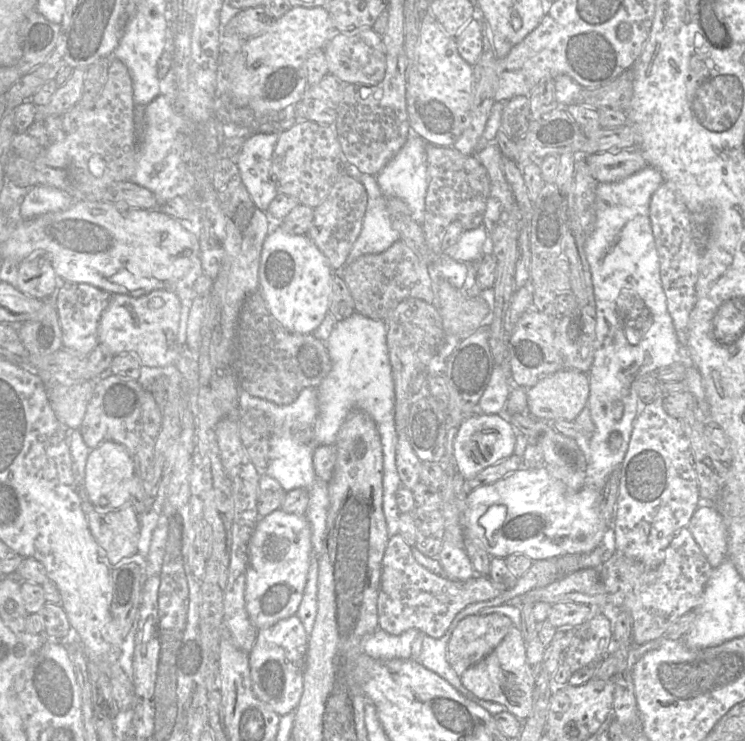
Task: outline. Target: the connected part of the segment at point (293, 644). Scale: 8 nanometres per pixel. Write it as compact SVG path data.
M295 613L268 628L258 629L256 641L249 653L251 679L256 695L281 716L292 711L299 702L309 636Z

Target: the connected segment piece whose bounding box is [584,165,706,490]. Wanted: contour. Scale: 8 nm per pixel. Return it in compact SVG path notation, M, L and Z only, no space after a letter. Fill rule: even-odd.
M646 165L623 180L599 182L596 189L596 225L585 242L584 250L592 274L597 319L588 399L595 430L588 437L590 462L586 485L598 490L603 490L609 476L620 468L625 458L634 422L641 411L638 384L645 375L656 374L658 369L674 363L683 363L686 366L686 389L694 395L706 421L705 387L699 370L691 362L688 350L680 346L668 312L649 218L651 196L663 182L660 171ZM644 313L651 316L652 325L638 344L631 344L626 337L626 328L635 330L634 324L641 326L639 321ZM615 431L623 437L623 443L617 450L611 449L609 445L611 434Z

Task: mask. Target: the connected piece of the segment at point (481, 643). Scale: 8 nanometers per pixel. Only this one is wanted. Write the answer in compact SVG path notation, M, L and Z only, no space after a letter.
M500 613L467 616L450 637L447 647L449 664L461 676L498 647L512 626L512 620Z

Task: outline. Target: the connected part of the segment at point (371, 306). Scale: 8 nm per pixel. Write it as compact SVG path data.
M401 239L379 254L363 255L342 269L342 278L354 301L355 311L373 320L385 320L389 313L405 299L416 298L434 305L433 280L427 265Z

